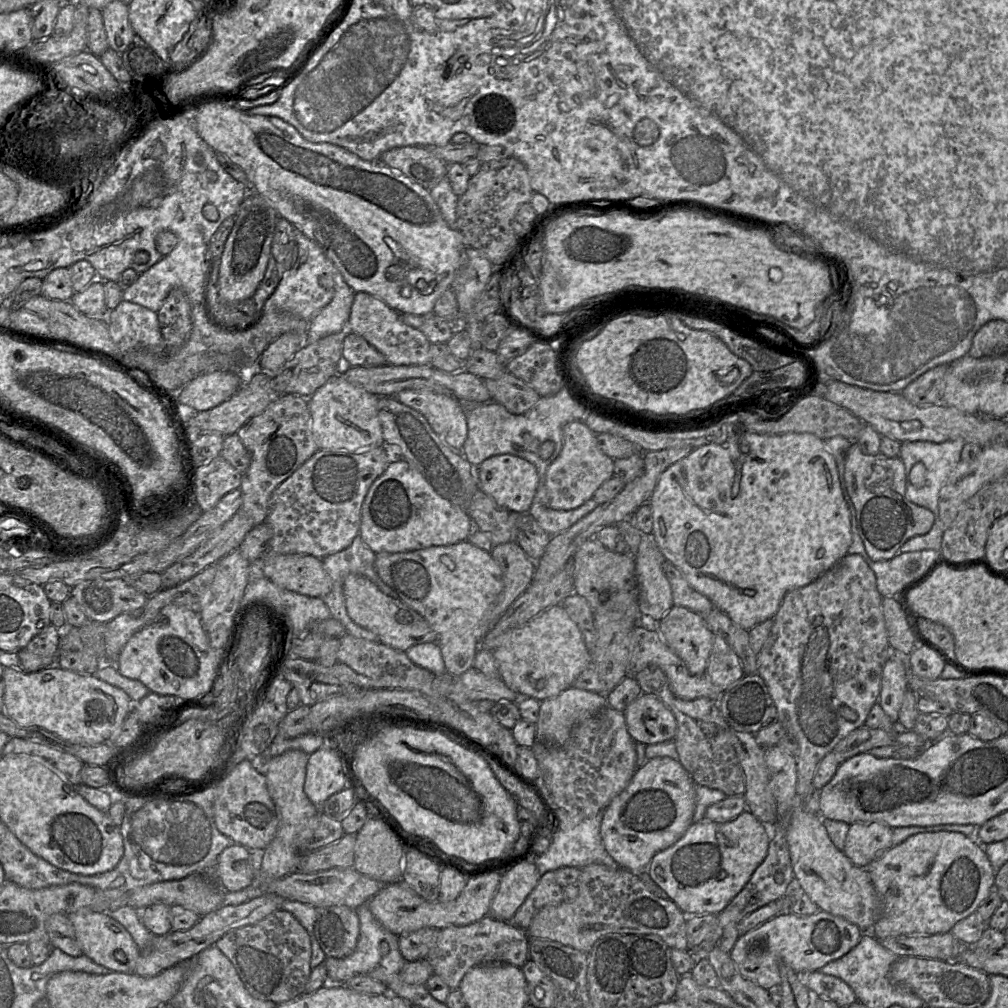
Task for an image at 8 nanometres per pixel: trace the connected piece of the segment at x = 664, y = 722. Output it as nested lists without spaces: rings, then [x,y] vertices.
[[[642,693],[623,712],[627,730],[635,742],[647,746],[674,740],[677,723],[673,713],[657,697]]]

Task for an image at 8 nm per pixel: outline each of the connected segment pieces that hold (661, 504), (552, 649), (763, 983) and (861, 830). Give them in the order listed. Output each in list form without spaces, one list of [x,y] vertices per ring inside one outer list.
[[[747,432],[729,437],[723,443],[710,443],[695,448],[661,474],[648,502],[652,507],[652,534],[666,560],[681,571],[695,590],[709,598],[715,608],[727,614],[733,623],[745,630],[773,619],[788,592],[817,580],[848,554],[852,543],[850,512],[840,488],[836,461],[824,440],[812,433],[767,435]]]
[[[562,605],[549,607],[522,627],[507,631],[493,656],[500,678],[511,690],[540,702],[571,687],[577,676],[591,666],[591,653],[582,633]]]
[[[822,910],[809,916],[798,916],[784,911],[741,935],[730,956],[746,979],[766,990],[774,991],[781,983],[780,963],[787,964],[802,975],[818,971],[852,950],[859,943],[863,933],[857,925]]]
[[[854,823],[847,832],[843,852],[854,865],[867,868],[891,847],[892,828],[888,825]]]

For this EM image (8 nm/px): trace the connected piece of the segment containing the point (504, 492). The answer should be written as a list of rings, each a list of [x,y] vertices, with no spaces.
[[[512,454],[495,455],[476,468],[476,477],[479,489],[499,506],[519,513],[529,512],[539,483],[537,469],[529,461]]]

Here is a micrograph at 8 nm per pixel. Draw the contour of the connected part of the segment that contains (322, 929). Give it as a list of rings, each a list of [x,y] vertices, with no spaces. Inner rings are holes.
[[[318,906],[314,933],[326,957],[344,958],[356,948],[360,932],[355,910],[345,906]]]

